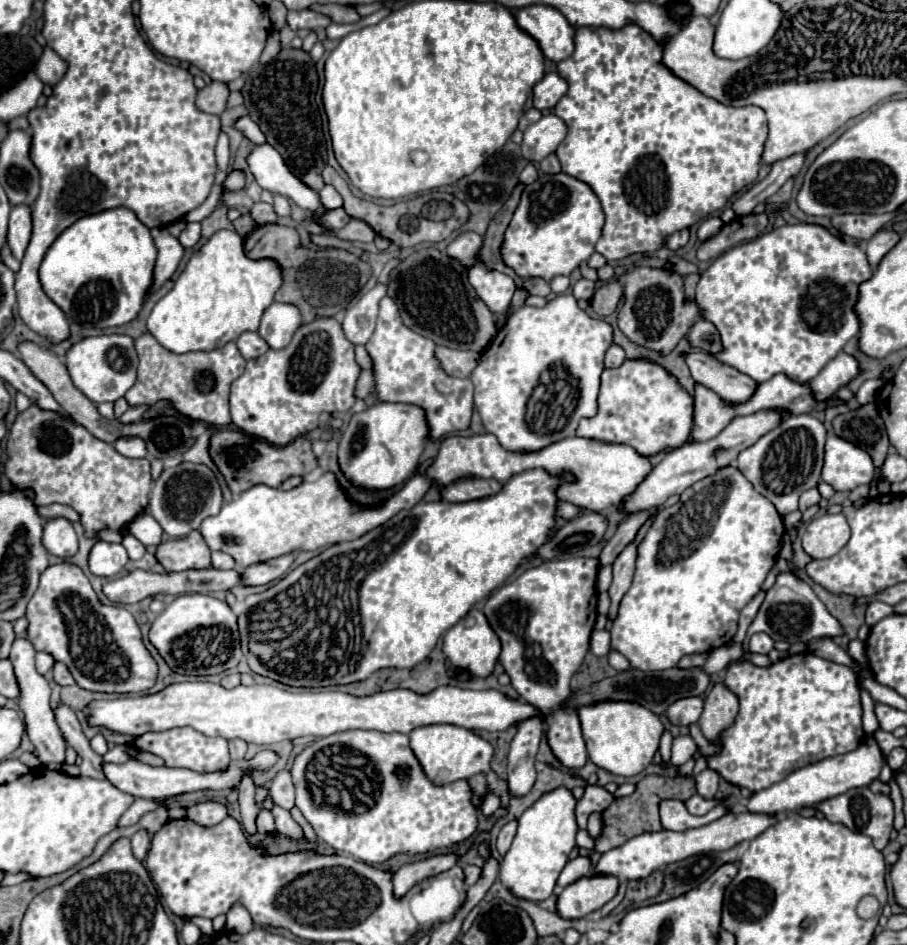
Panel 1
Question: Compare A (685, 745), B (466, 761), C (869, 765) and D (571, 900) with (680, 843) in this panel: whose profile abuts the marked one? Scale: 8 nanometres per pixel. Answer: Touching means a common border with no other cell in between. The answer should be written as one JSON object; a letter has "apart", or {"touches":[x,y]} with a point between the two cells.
{"A":"apart","B":"apart","C":{"touches":[762,813]},"D":{"touches":[608,874]}}

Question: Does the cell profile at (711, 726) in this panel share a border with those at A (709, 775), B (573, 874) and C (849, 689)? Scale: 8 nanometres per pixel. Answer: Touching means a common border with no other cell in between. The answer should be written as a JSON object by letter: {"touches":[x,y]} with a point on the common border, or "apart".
{"A":"apart","B":"apart","C":{"touches":[737,713]}}

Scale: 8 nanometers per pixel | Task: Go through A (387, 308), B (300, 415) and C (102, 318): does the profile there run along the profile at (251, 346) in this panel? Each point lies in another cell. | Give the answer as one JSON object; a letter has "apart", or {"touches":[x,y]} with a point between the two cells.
{"A":"apart","B":{"touches":[258,356]},"C":"apart"}

